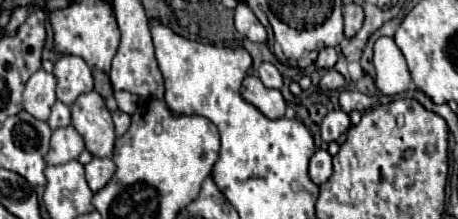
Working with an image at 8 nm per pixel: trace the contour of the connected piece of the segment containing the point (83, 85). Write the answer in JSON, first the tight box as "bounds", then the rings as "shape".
{"bounds":[54,55,92,105],"shape":[[[62,55],[54,63],[54,77],[58,79],[58,101],[72,105],[78,95],[92,91],[92,69],[82,57]]]}

